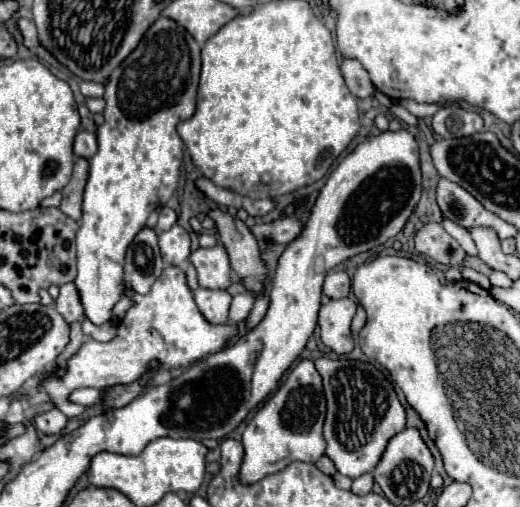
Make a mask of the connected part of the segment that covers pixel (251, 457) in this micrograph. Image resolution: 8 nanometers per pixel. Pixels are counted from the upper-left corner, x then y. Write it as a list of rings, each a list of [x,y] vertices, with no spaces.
[[[301,360],[279,386],[279,390],[257,410],[243,432],[243,460],[239,470],[241,484],[255,484],[269,474],[287,468],[291,462],[317,462],[325,454],[323,440],[325,396],[321,376],[311,360]]]

